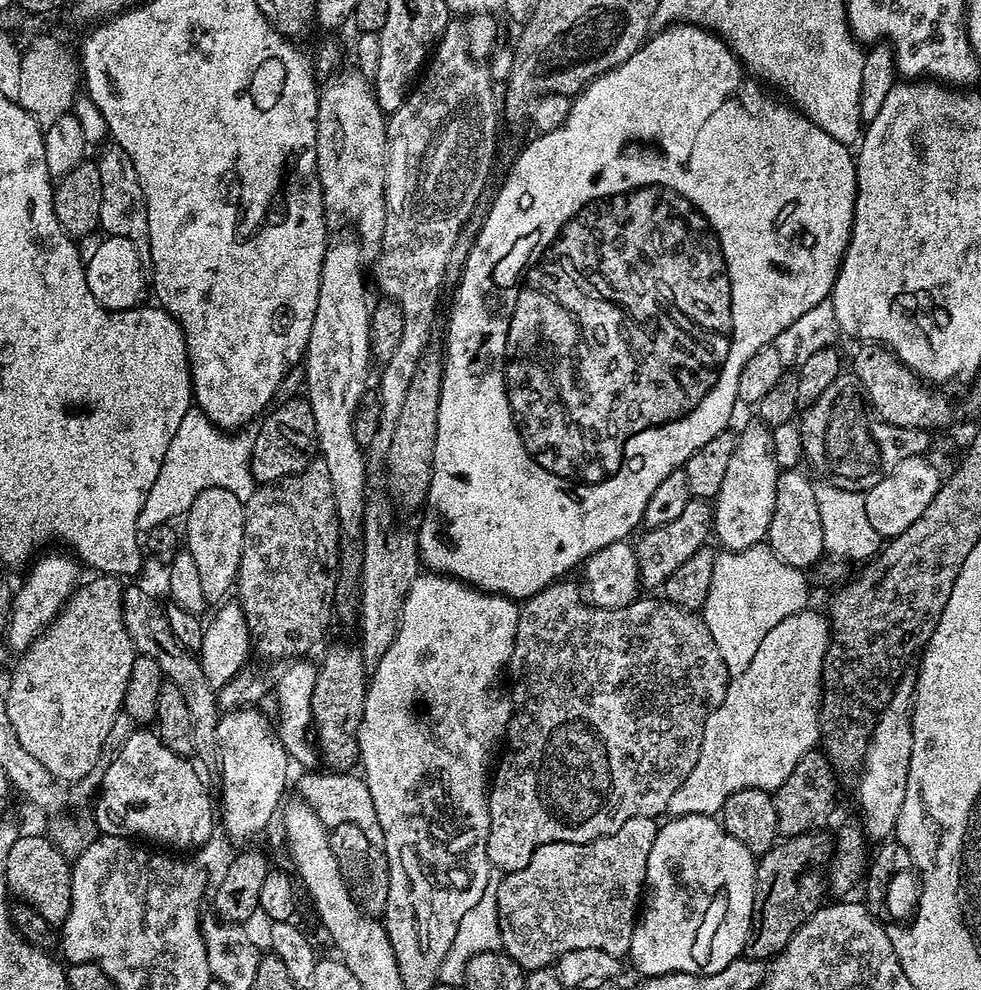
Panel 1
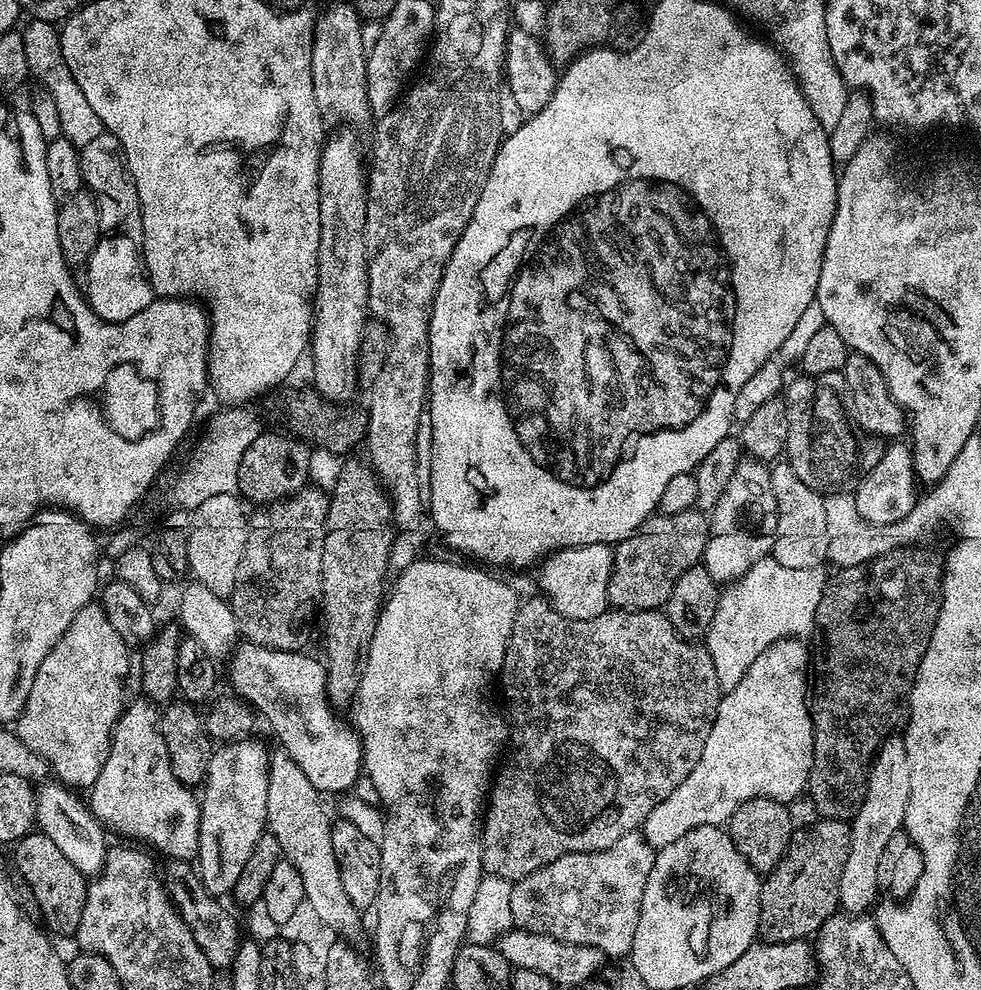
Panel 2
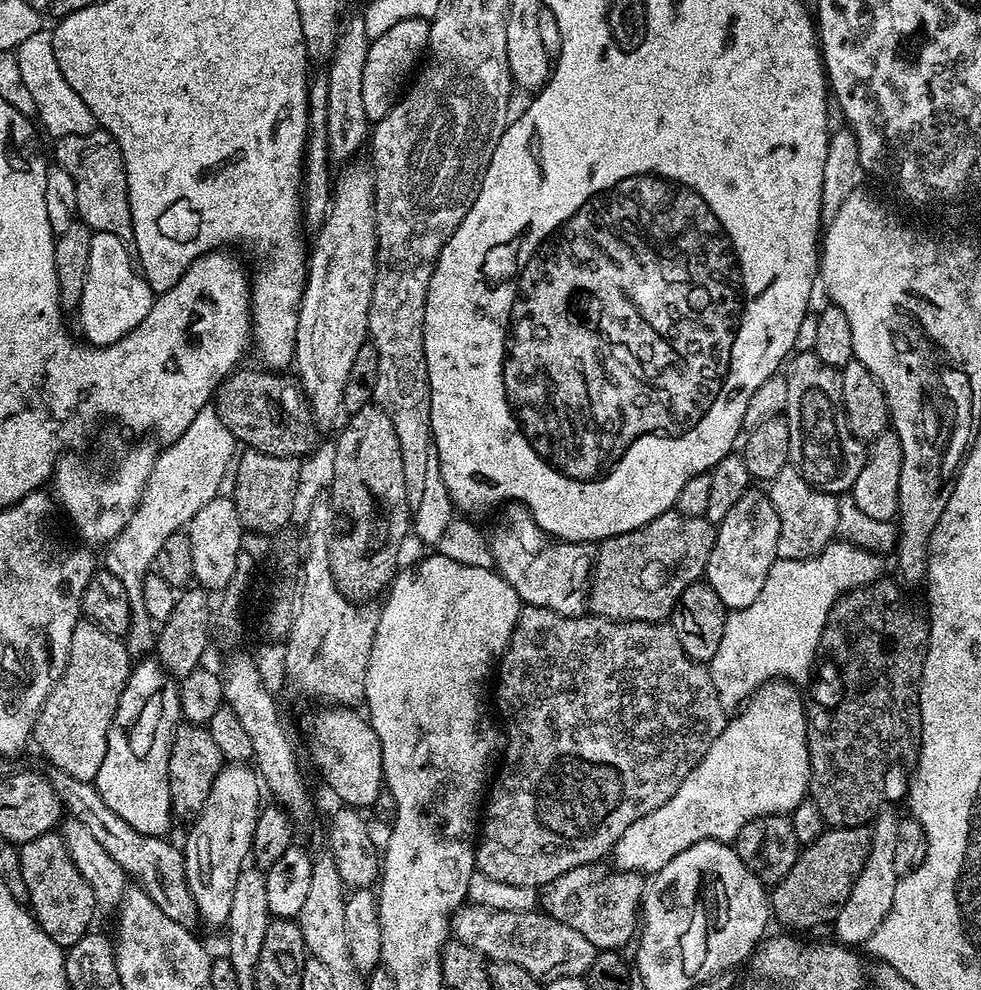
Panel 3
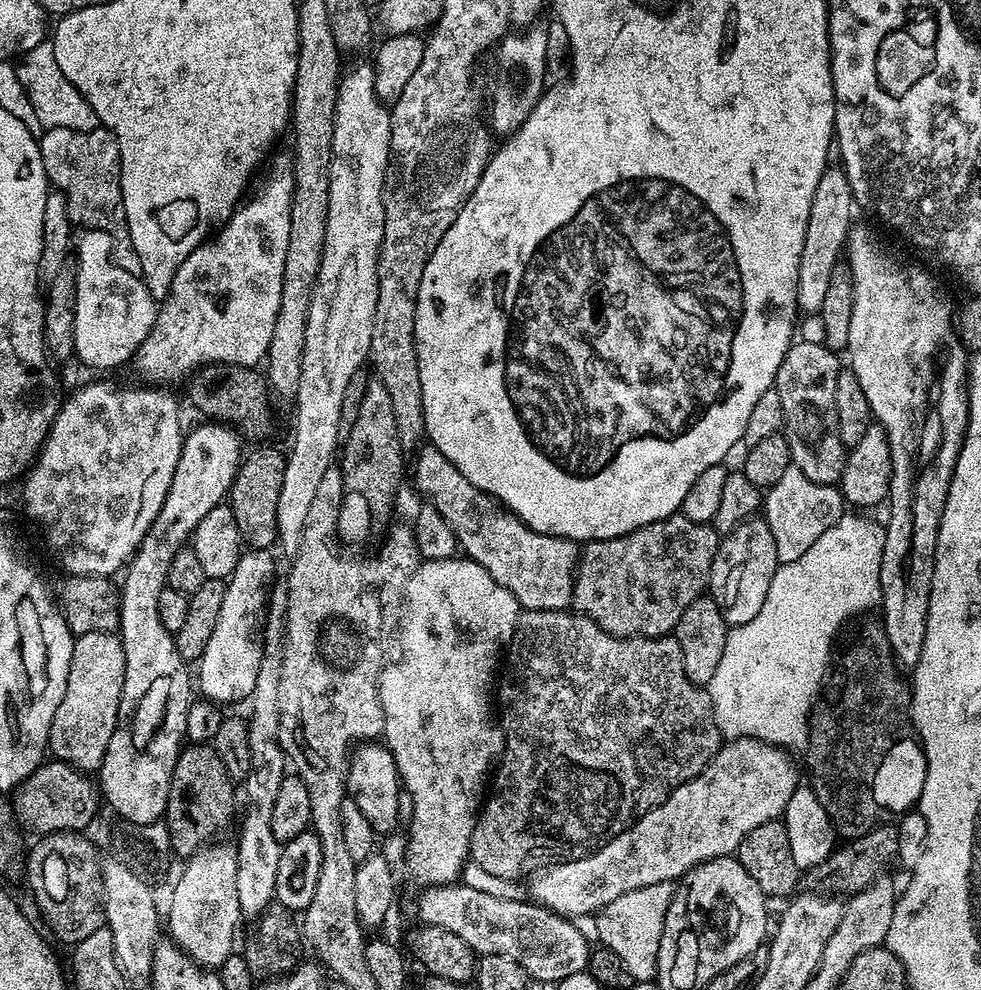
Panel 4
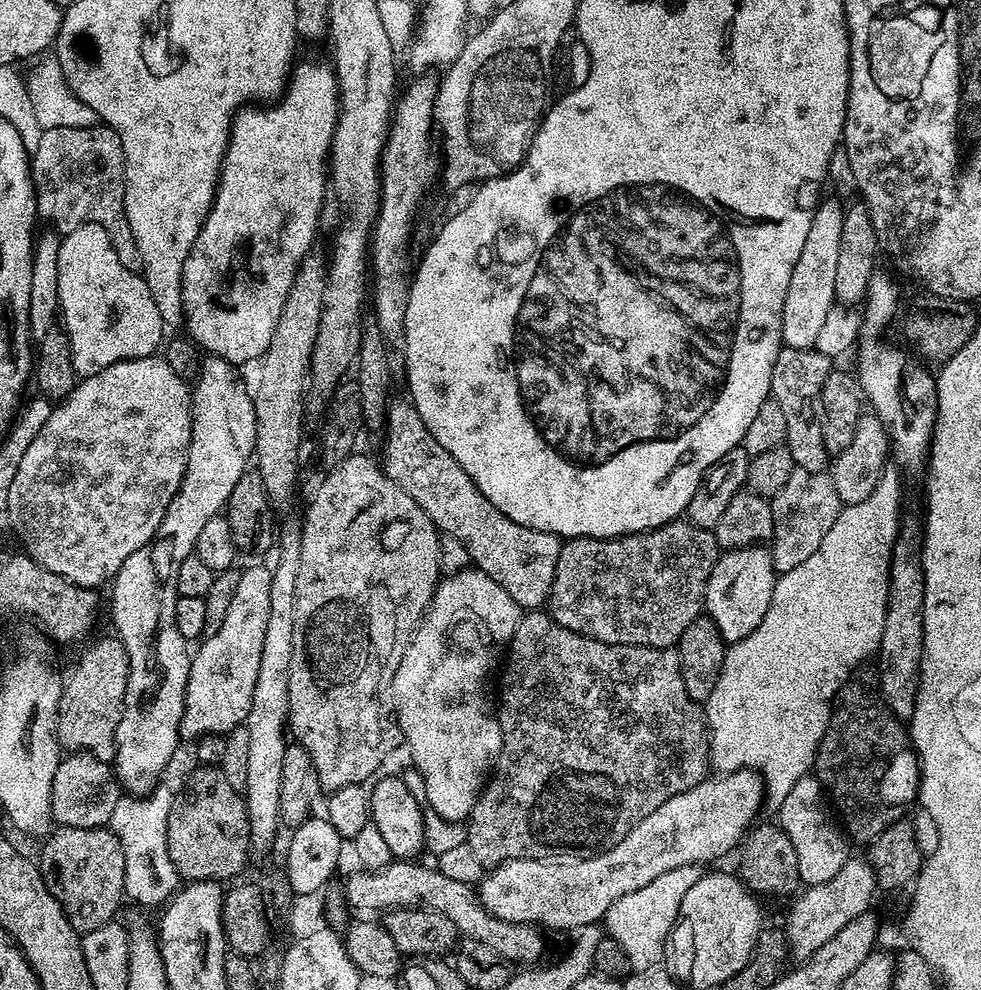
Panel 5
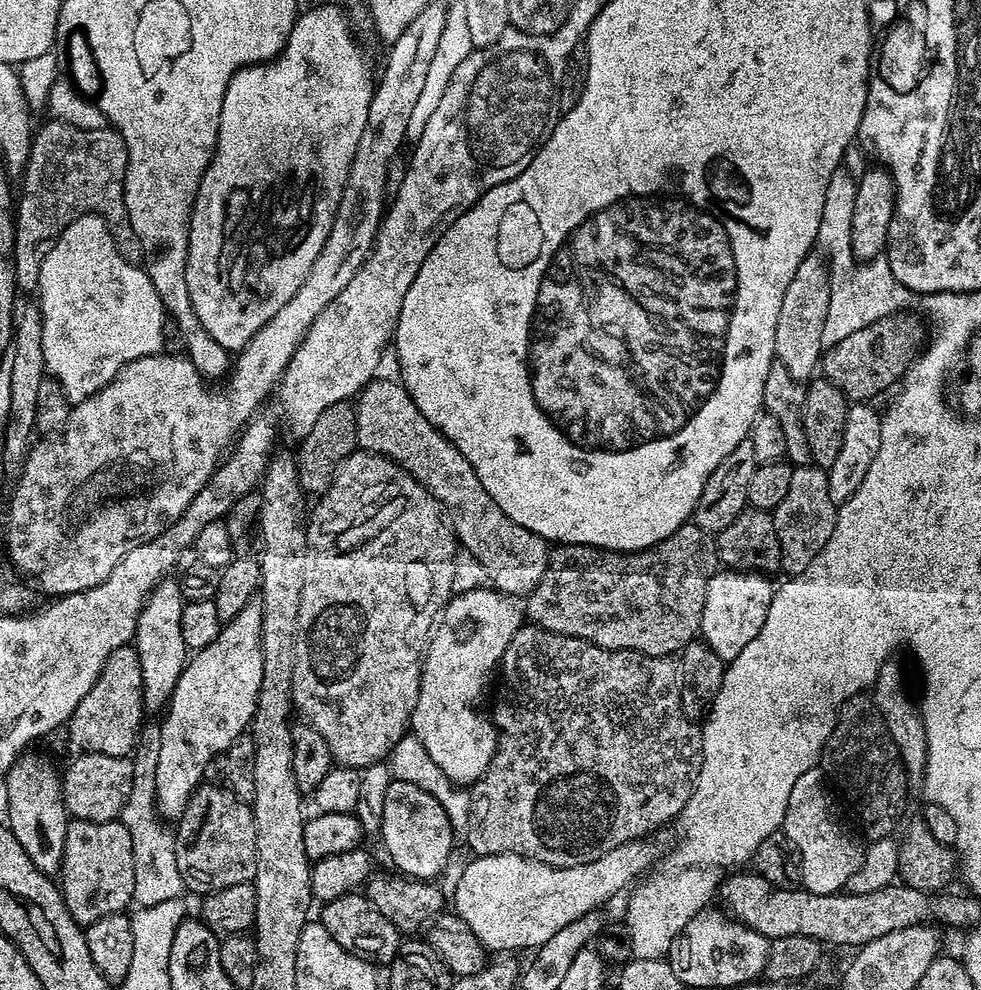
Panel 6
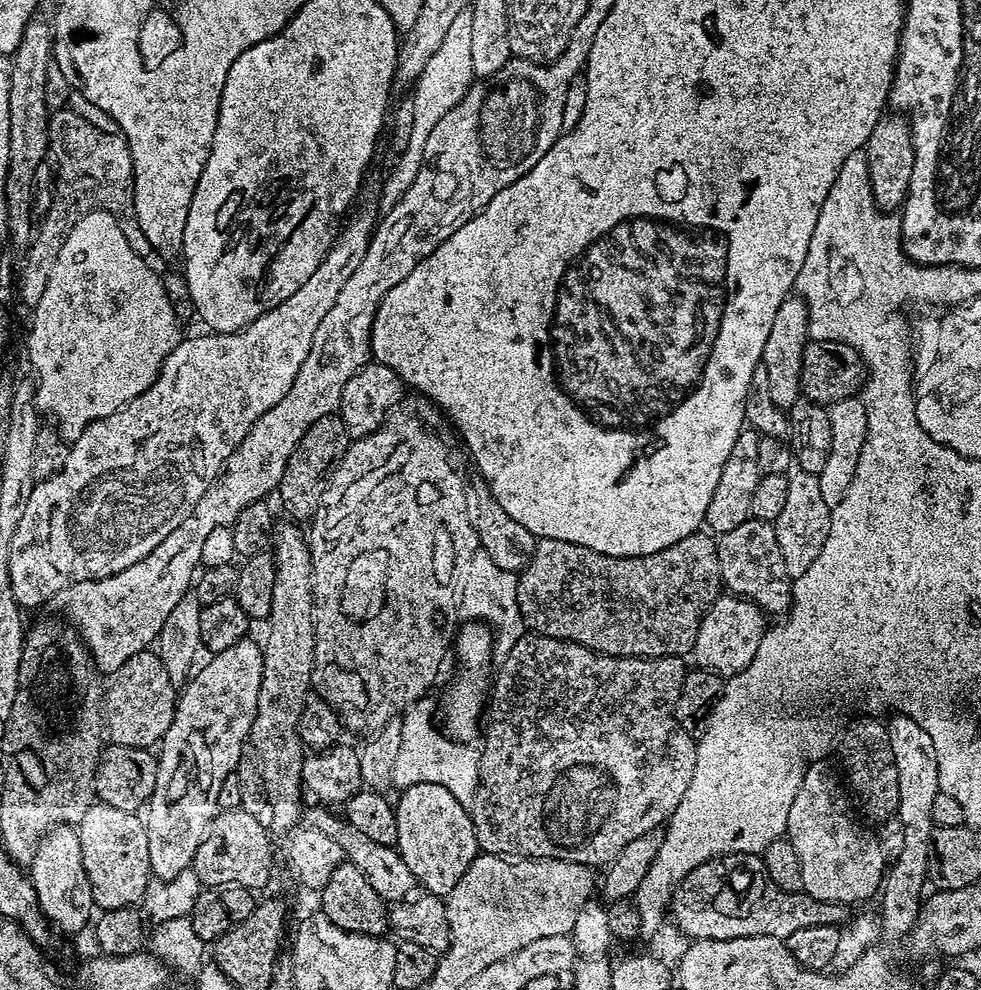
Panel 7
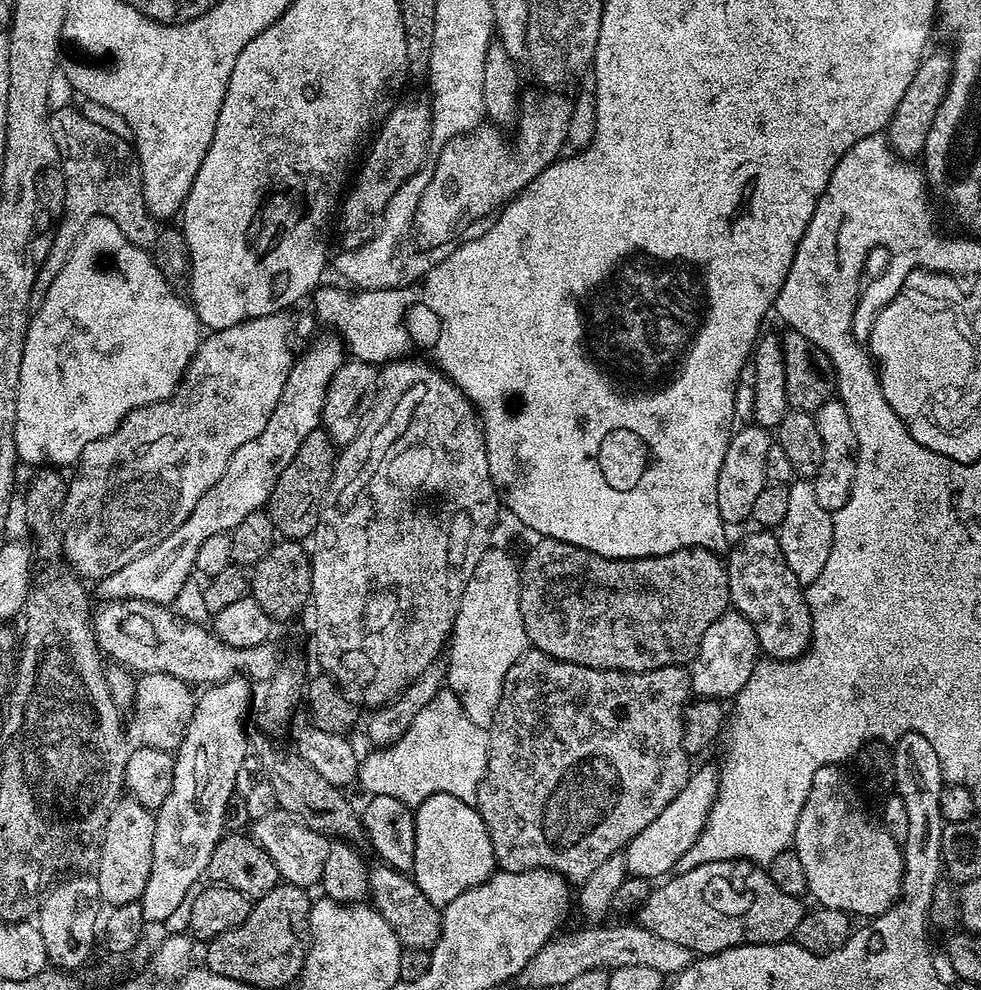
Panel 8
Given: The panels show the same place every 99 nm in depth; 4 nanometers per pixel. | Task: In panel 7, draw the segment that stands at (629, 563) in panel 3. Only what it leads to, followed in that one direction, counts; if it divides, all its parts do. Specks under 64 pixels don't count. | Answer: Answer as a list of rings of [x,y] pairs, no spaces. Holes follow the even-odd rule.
[[[697,530],[658,550],[654,554],[645,556],[611,556],[602,554],[598,550],[590,550],[586,546],[578,546],[574,542],[562,542],[561,540],[537,539],[536,549],[532,551],[532,556],[528,559],[528,565],[523,572],[519,573],[516,581],[516,597],[518,598],[518,610],[520,617],[524,619],[525,629],[541,636],[558,638],[559,640],[569,640],[575,644],[586,646],[595,652],[601,652],[607,656],[678,656],[683,657],[684,652],[691,653],[696,646],[696,635],[698,626],[702,619],[702,613],[709,603],[710,595],[708,591],[712,588],[712,579],[715,581],[720,574],[718,566],[718,550],[716,540],[707,531]]]

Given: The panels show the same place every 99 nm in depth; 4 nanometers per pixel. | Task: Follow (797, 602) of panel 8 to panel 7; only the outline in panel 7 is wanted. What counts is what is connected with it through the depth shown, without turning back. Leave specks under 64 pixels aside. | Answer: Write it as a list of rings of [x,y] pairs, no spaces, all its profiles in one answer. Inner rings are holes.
[[[755,518],[743,520],[738,526],[734,526],[734,530],[719,533],[716,549],[720,567],[719,579],[725,580],[732,587],[729,589],[733,593],[754,594],[761,609],[767,610],[769,613],[779,610],[780,604],[776,601],[780,596],[779,590],[760,588],[763,584],[772,584],[775,580],[785,579],[788,576],[786,566],[782,562],[782,550],[778,550],[776,529],[769,521]]]

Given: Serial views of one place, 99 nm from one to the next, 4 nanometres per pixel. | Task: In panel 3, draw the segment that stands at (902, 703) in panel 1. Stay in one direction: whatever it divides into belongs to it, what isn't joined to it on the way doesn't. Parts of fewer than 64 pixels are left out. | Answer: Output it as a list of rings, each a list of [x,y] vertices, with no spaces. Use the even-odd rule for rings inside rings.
[[[887,810],[881,811],[876,819],[871,821],[870,854],[846,898],[842,910],[836,915],[834,921],[835,939],[845,946],[867,945],[874,930],[878,930],[878,926],[882,926],[882,918],[886,918],[886,914],[894,902],[894,890],[898,879],[898,869],[894,862],[894,846],[898,842],[900,821],[899,815],[895,816],[894,813],[887,812]]]

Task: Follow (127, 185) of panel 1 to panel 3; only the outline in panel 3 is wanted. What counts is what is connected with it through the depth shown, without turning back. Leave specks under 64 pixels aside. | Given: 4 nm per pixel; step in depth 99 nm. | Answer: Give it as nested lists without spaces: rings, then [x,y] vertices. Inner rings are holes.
[[[97,130],[90,134],[70,134],[55,141],[55,163],[74,178],[76,215],[92,232],[114,234],[114,238],[131,242],[134,238],[130,202],[126,186],[126,170],[122,150],[109,132]]]

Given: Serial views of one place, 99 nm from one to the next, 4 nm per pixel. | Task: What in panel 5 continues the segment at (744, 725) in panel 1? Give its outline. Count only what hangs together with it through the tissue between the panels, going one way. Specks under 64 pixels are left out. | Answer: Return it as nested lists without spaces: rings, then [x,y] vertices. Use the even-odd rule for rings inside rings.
[[[751,768],[715,778],[706,778],[698,786],[670,798],[670,802],[662,802],[622,842],[604,852],[569,859],[569,864],[548,864],[547,859],[508,860],[491,869],[478,885],[481,904],[506,922],[575,930],[603,921],[618,898],[649,885],[668,870],[691,864],[704,866],[707,860],[726,855],[753,827],[766,793],[763,777]]]

